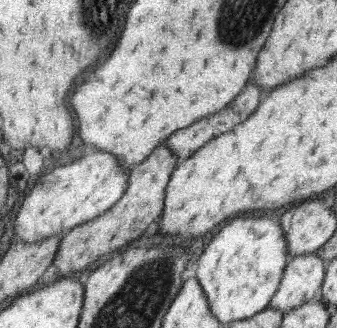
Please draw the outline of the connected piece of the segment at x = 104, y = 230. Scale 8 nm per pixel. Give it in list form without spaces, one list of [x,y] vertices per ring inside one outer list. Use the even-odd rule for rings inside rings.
[[[165,143],[155,149],[142,164],[135,166],[130,173],[130,187],[127,188],[126,195],[113,208],[64,234],[52,263],[56,267],[55,278],[81,274],[102,257],[108,258],[138,240],[141,233],[162,215],[166,207],[167,186],[180,162],[181,159],[174,154],[174,150],[167,148]]]

